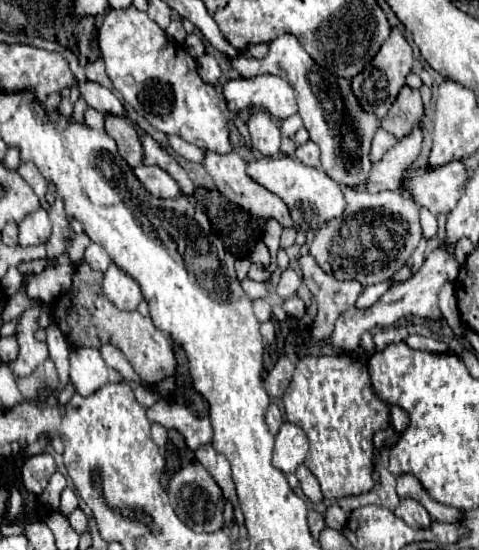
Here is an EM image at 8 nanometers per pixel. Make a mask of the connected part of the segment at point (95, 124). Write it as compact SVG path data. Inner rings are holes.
M87 109L87 113L85 113L85 123L87 123L91 129L101 129L101 131L103 131L105 119L103 119L101 113L97 113L95 109Z

